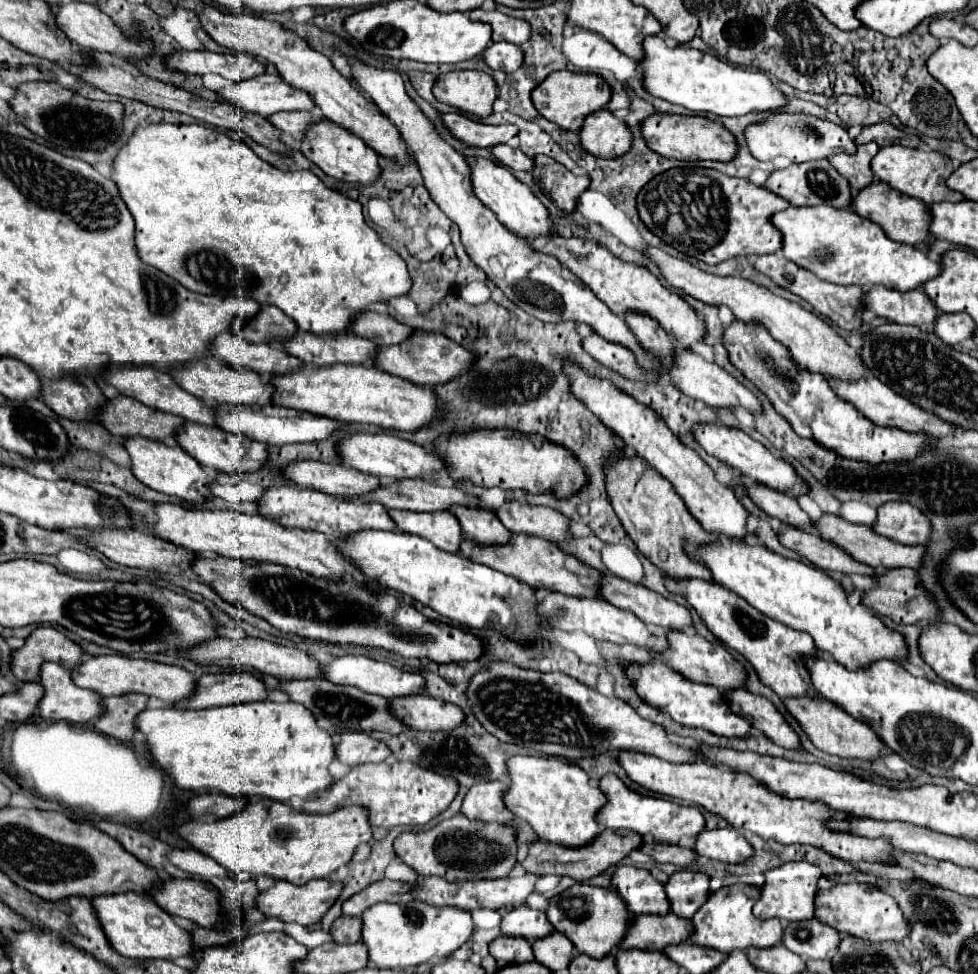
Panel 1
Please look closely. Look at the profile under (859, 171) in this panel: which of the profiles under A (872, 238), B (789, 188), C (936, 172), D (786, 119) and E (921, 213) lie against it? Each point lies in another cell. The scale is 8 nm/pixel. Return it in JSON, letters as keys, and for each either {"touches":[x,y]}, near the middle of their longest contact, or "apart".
{"A":"apart","B":{"touches":[840,174]},"C":{"touches":[870,162]},"D":{"touches":[845,152]},"E":{"touches":[864,188]}}

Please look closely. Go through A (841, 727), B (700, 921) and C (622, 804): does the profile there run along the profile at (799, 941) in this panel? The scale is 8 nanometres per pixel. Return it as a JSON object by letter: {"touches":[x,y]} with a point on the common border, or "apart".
{"A":"apart","B":{"touches":[782,933]},"C":"apart"}

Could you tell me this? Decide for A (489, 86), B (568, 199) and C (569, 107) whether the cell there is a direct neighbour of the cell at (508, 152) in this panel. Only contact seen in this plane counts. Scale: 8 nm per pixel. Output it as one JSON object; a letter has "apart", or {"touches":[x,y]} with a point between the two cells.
{"A":"apart","B":{"touches":[532,165]},"C":"apart"}

